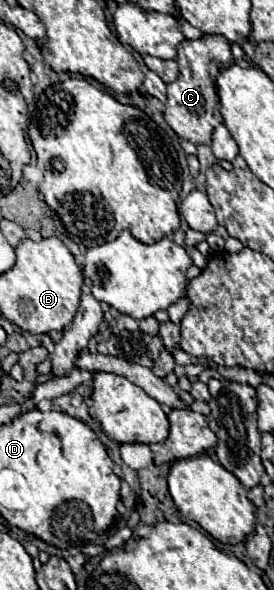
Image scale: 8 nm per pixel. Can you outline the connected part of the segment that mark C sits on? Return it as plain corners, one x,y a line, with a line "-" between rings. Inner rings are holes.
203,34
197,40
183,40
177,46
179,78
167,86
167,108
165,120
177,136
187,138
193,144
209,144
213,128
221,122
217,112
217,90
215,76
223,66
233,64
233,54
227,38
221,34

